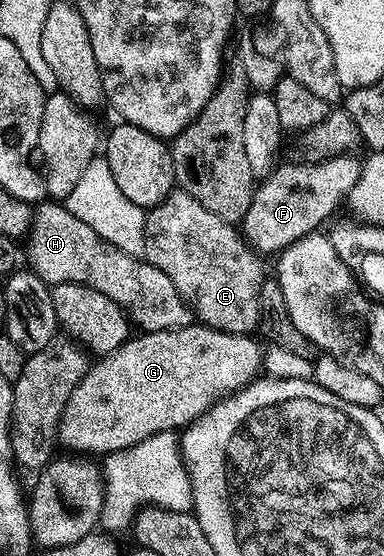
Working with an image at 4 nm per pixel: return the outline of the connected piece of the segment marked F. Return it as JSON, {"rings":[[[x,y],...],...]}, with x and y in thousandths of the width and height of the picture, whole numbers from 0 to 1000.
{"rings":[[[904,279],[857,282],[844,293],[810,297],[727,295],[695,318],[680,320],[661,342],[656,372],[646,372],[646,387],[635,387],[625,401],[651,444],[682,459],[721,459],[784,426],[836,414],[870,372],[909,353],[927,322],[938,318],[943,290],[927,284]]]}

